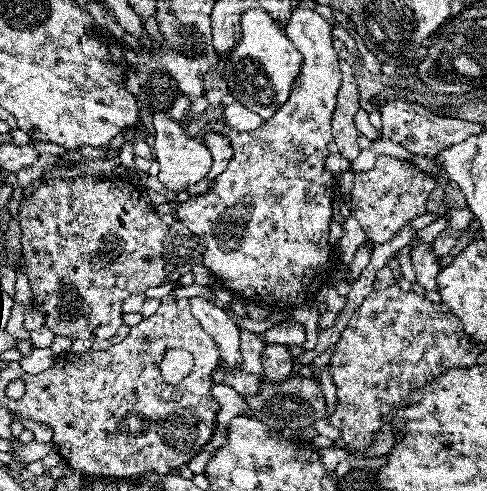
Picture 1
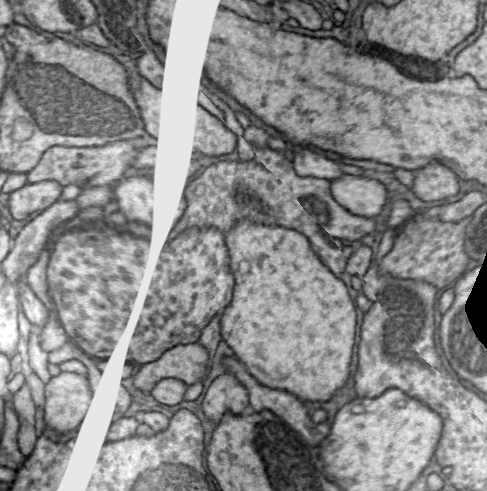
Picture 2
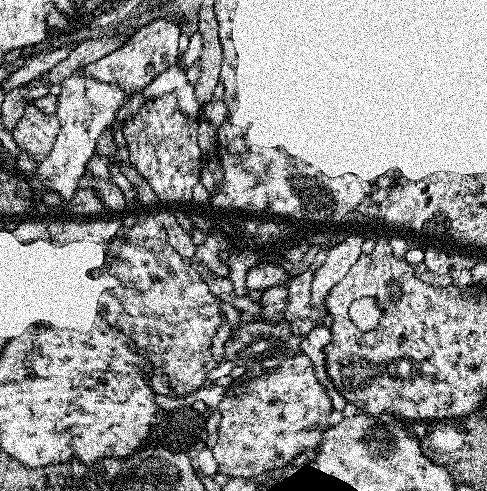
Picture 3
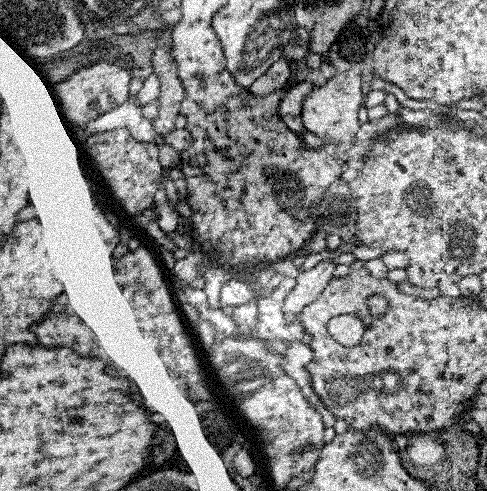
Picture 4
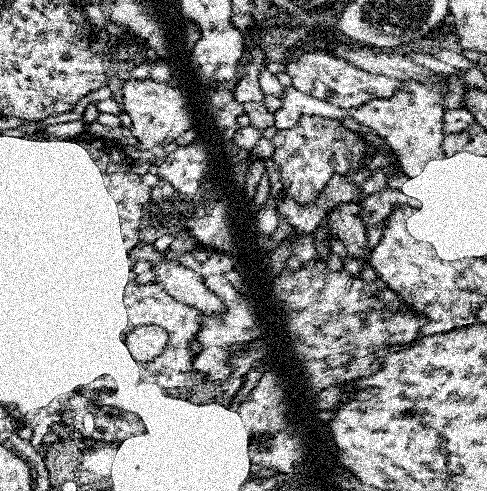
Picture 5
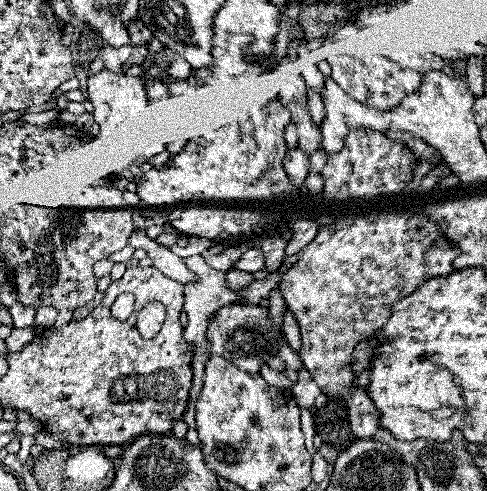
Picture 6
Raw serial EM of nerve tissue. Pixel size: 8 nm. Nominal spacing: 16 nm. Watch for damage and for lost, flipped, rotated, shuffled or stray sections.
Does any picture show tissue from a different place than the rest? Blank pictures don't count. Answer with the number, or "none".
2

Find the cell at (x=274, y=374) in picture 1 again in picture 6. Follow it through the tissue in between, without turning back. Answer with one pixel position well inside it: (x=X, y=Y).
(x=238, y=280)

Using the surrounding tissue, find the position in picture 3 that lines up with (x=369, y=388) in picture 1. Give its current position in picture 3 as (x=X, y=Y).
(x=177, y=340)

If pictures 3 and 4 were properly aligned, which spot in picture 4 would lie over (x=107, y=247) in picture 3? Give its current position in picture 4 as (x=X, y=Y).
(x=52, y=306)

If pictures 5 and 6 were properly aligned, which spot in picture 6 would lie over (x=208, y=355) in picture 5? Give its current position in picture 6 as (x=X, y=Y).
(x=193, y=325)

